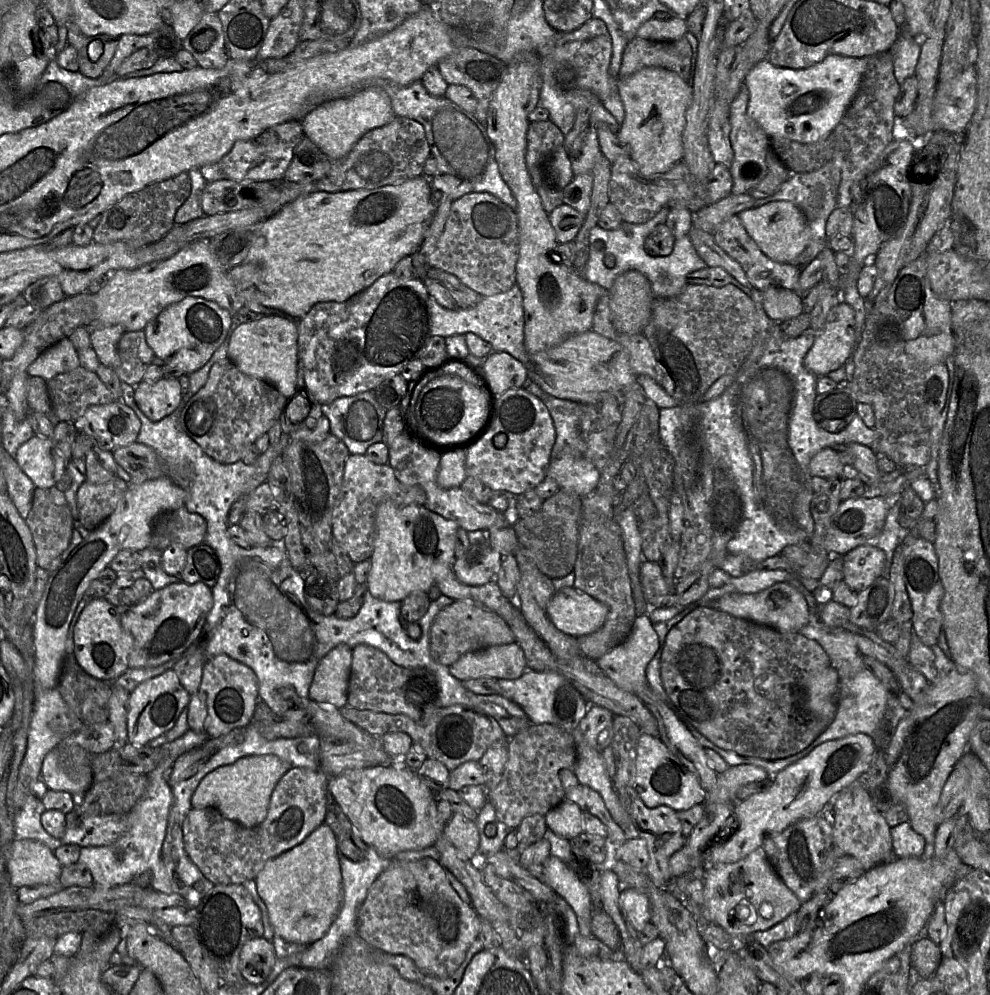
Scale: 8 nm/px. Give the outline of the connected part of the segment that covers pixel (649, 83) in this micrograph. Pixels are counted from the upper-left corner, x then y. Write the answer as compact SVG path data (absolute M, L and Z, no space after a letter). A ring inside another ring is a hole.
M645 67L625 79L618 79L617 92L623 104L624 120L616 136L640 174L649 177L665 173L681 162L686 112L692 99L691 84L673 71Z

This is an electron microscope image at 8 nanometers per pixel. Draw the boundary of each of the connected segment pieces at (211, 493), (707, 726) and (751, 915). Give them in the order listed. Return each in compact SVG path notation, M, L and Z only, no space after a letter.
M245 306L232 316L232 325L223 343L203 367L189 374L190 387L183 395L181 404L160 421L150 420L141 411L135 400L135 386L121 381L122 402L133 409L142 424L136 442L153 448L169 464L190 466L192 485L187 489L189 497L185 507L189 512L197 513L205 519L207 531L203 543L213 548L221 561L219 579L212 587L213 607L203 628L203 651L207 660L226 654L248 666L257 678L259 699L278 718L282 718L292 708L292 703L282 697L282 689L293 688L299 697L308 698L315 669L329 651L339 644L346 644L351 649L360 644L369 645L384 652L400 667L425 668L433 673L438 686L438 707L461 705L493 718L505 736L511 739L518 731L532 723L525 711L500 695L474 694L450 673L449 666L436 662L431 656L431 625L437 614L454 602L452 598L442 594L430 603L427 612L418 621L422 635L418 640L413 640L400 624L401 602L383 601L366 591L364 603L353 618L342 619L335 614L318 614L306 602L305 576L301 576L292 567L281 543L273 543L268 547L243 548L229 538L227 530L230 526L228 514L231 506L239 497L249 494L268 480L270 467L276 457L283 455L283 447L280 447L280 443L270 445L251 465L245 464L242 459L232 464L223 464L209 456L197 442L181 430L179 417L189 398L206 384L212 366L228 357L229 341L234 330L241 324L258 320L263 316Z
M697 607L687 614L668 632L660 657L660 675L664 689L677 709L677 713L692 724L701 734L718 747L734 751L741 756L756 757L765 760L777 760L792 756L807 745L812 744L823 730L819 721L804 721L794 703L794 688L806 671L831 665L831 660L822 646L801 633L781 632L772 627L761 625L747 619L735 617L726 612L710 608Z
M762 847L739 861L703 868L702 882L704 923L720 926L734 938L750 937L757 931L767 930L796 913L801 905L772 867Z

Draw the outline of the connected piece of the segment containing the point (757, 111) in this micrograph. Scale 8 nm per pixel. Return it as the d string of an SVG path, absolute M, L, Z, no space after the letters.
M832 54L806 68L774 66L769 60L755 64L747 73L748 116L768 135L799 143L815 143L833 132L853 100L869 57Z

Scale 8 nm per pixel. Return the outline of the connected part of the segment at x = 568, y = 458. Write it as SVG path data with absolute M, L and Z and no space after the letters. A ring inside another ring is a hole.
M565 454L550 460L547 477L555 480L559 489L583 497L596 488L600 473L584 455Z

